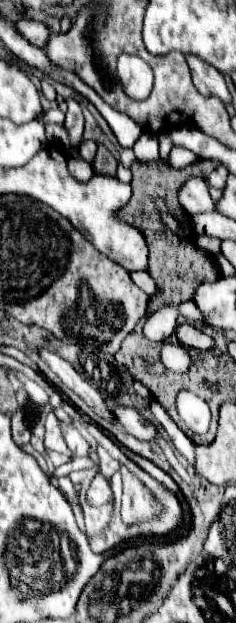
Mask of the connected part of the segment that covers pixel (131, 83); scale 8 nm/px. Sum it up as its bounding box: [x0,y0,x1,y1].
[117,55,153,101]

